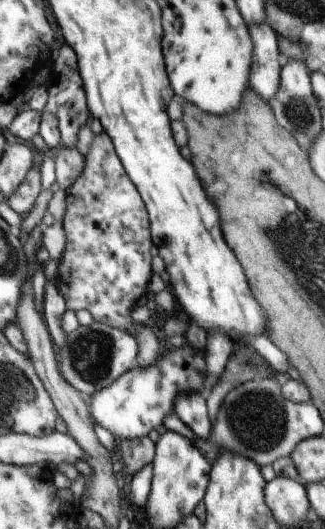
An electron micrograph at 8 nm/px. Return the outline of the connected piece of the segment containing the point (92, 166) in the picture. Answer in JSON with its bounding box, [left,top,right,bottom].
[50,133,152,331]

